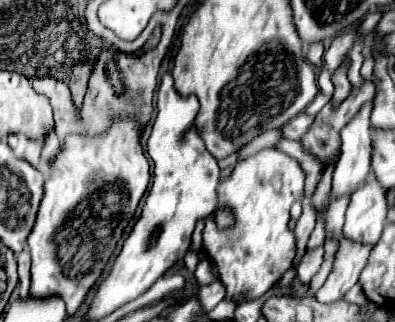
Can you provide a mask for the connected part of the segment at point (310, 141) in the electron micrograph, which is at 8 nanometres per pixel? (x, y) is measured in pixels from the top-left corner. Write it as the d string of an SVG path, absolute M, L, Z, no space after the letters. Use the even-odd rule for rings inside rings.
M363 80L363 84L349 92L349 96L341 104L329 102L313 120L311 128L303 136L303 148L307 154L315 156L323 166L329 166L335 162L335 158L341 152L339 132L351 118L361 110L365 102L371 102L375 94L375 84L371 80Z

